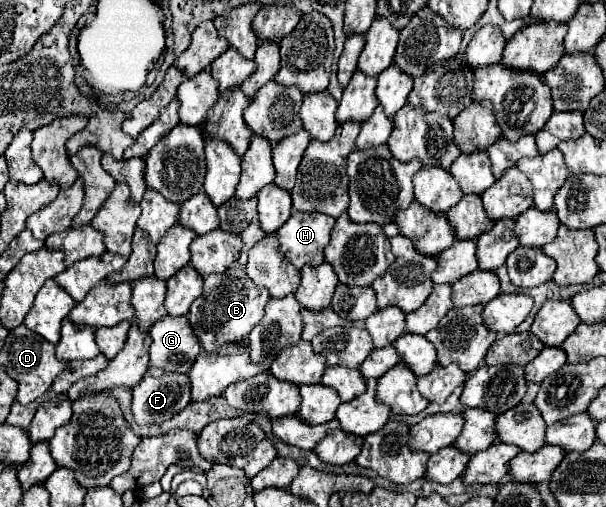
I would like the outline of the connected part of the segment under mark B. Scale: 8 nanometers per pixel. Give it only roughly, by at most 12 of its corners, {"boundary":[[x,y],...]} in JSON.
{"boundary":[[229,267],[205,277],[187,317],[213,353],[241,343],[269,293]]}

